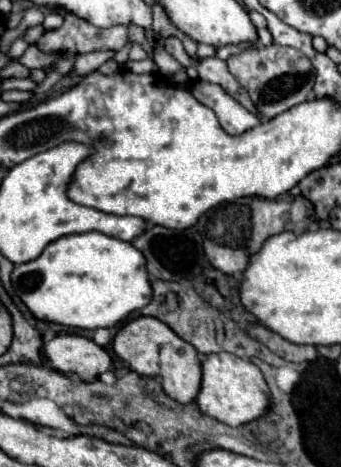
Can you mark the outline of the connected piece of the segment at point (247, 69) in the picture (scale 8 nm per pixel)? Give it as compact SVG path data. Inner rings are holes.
M271 45L261 47L261 51L243 51L237 57L231 57L227 65L239 85L249 93L259 115L265 119L273 119L275 115L311 99L313 95L313 65L295 47Z

